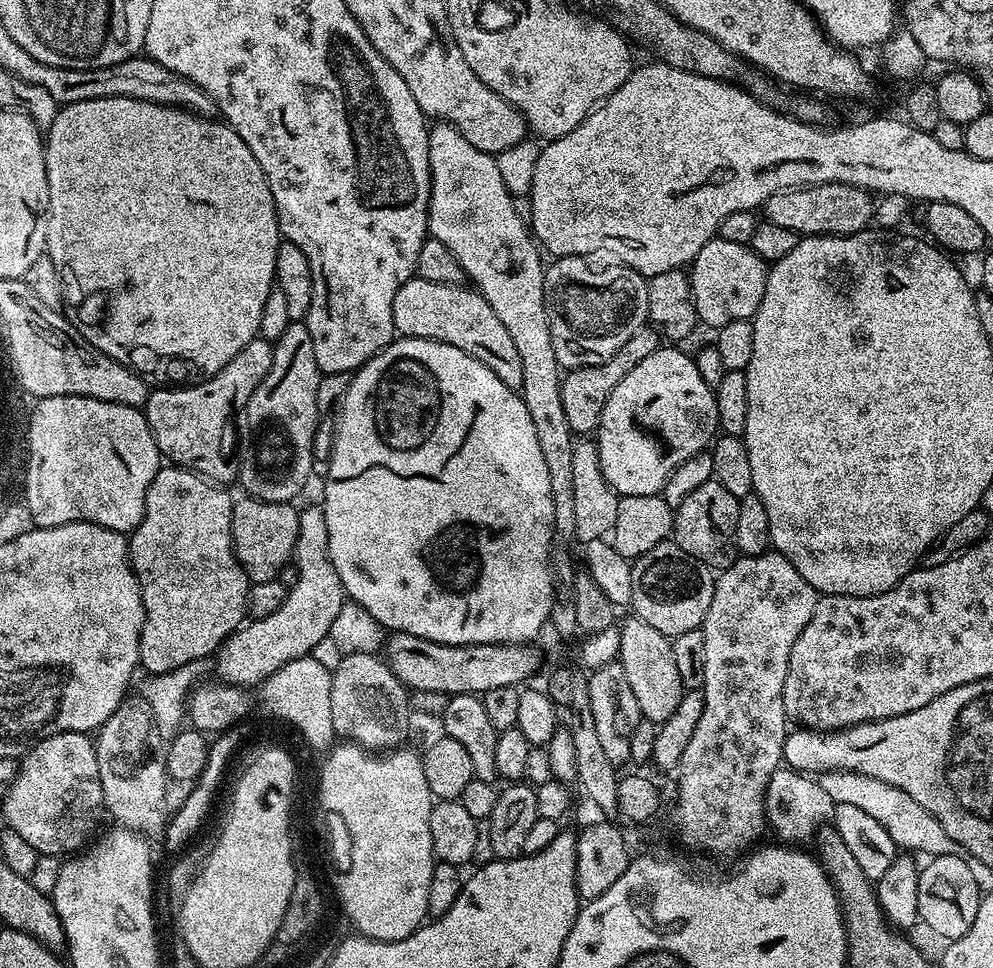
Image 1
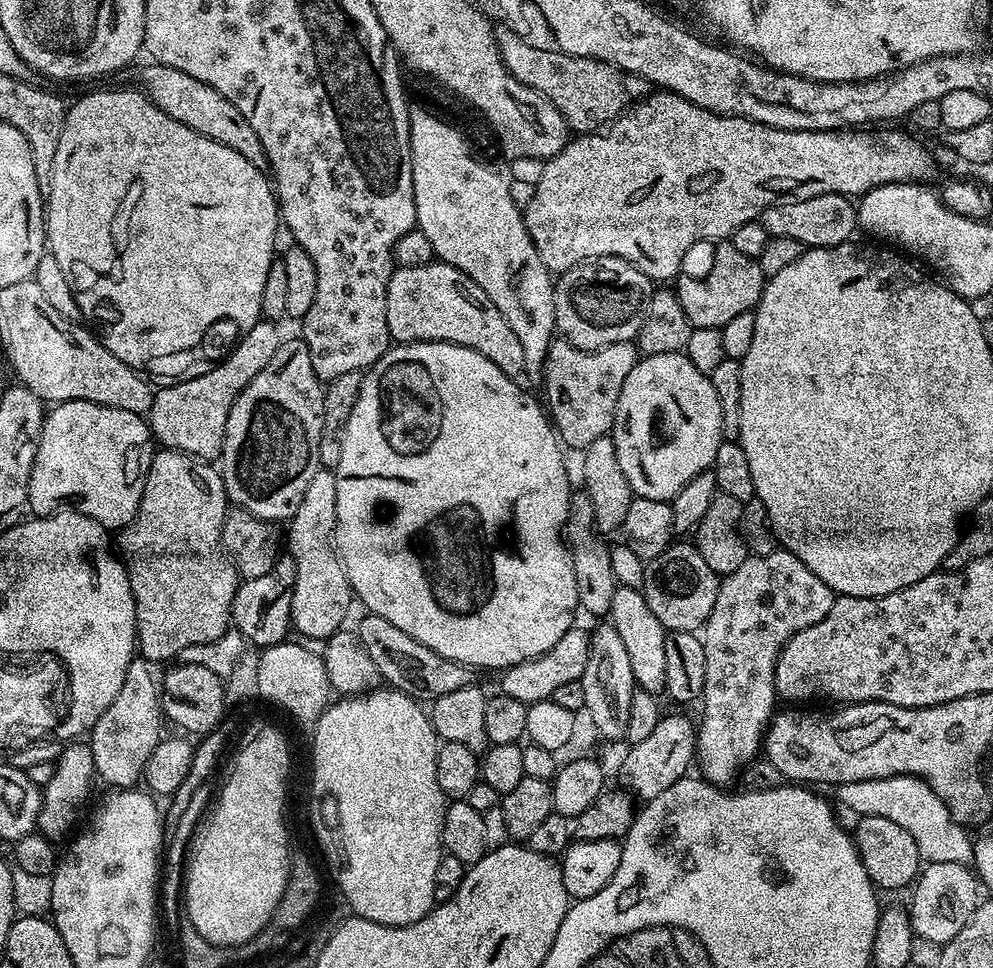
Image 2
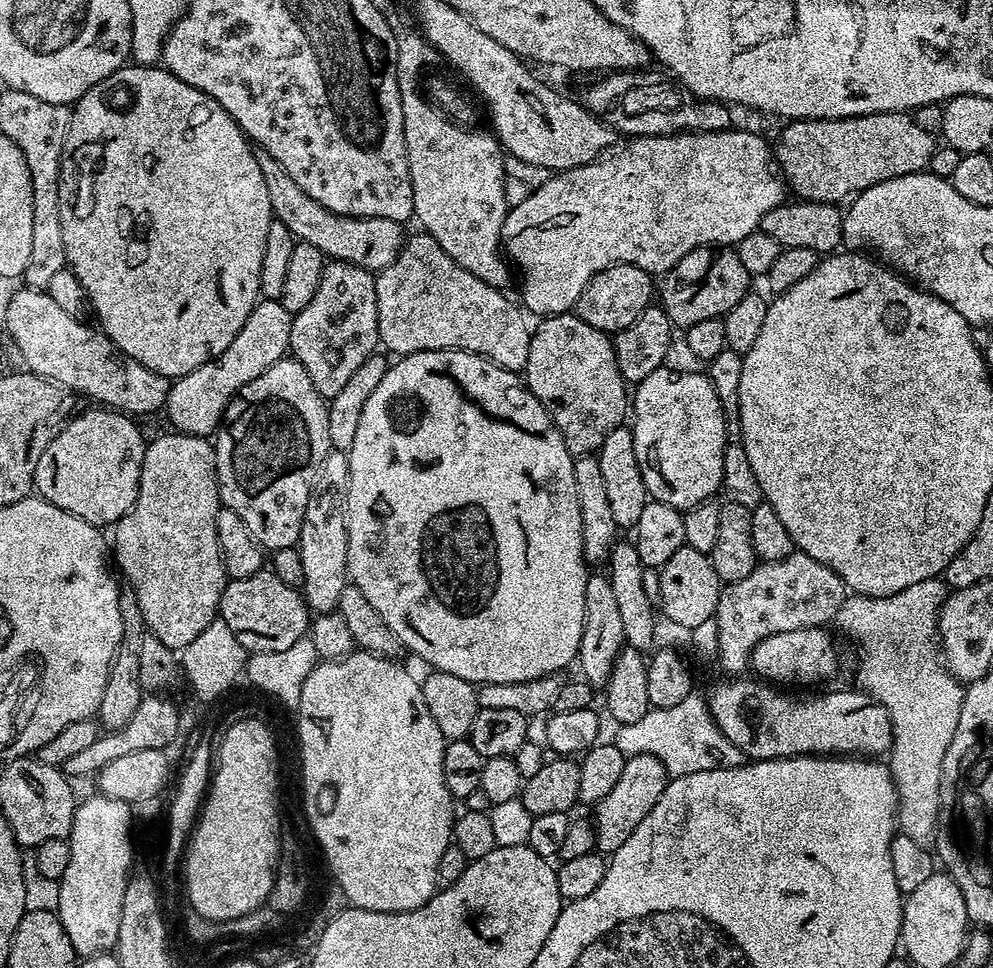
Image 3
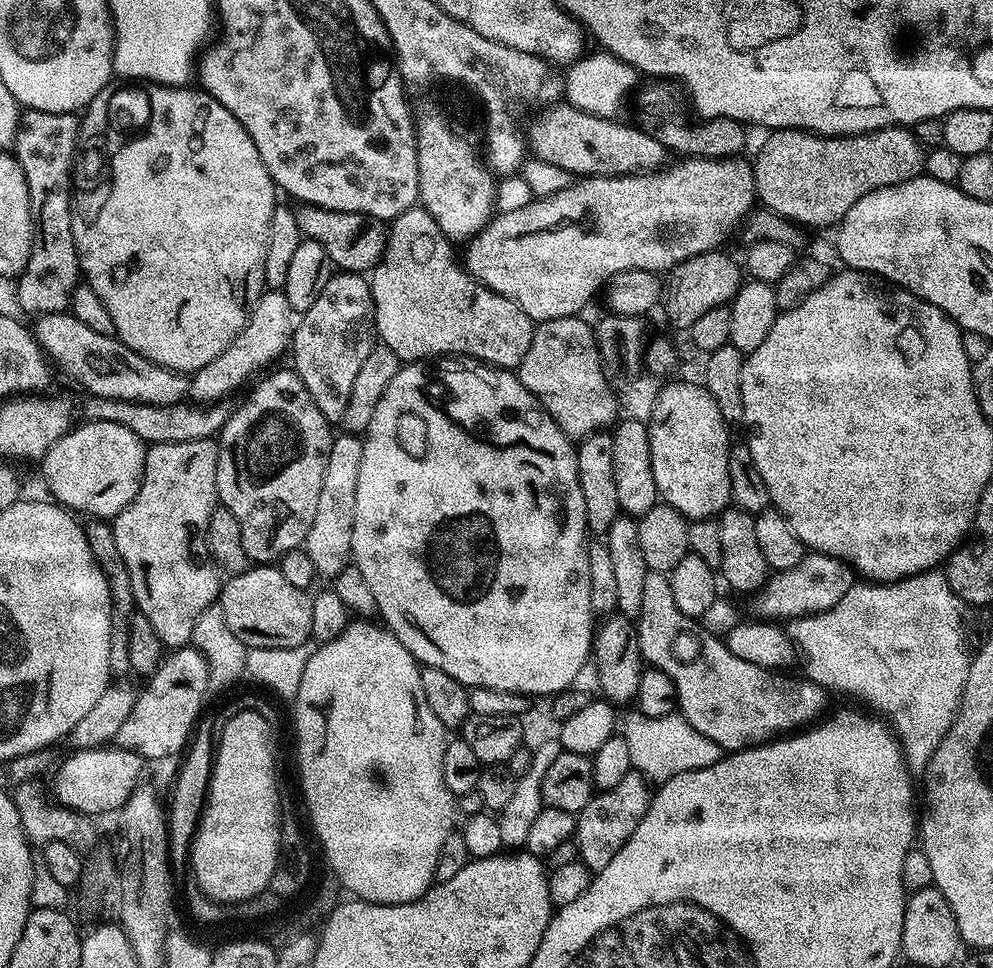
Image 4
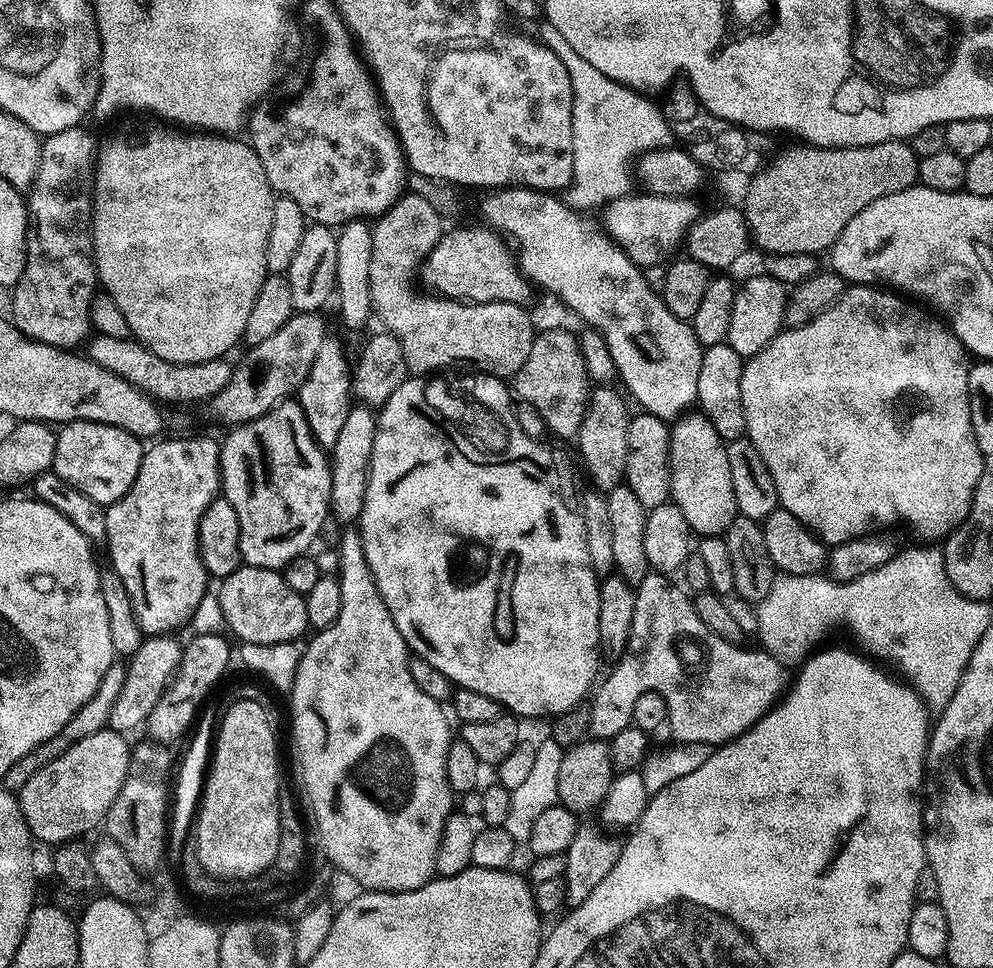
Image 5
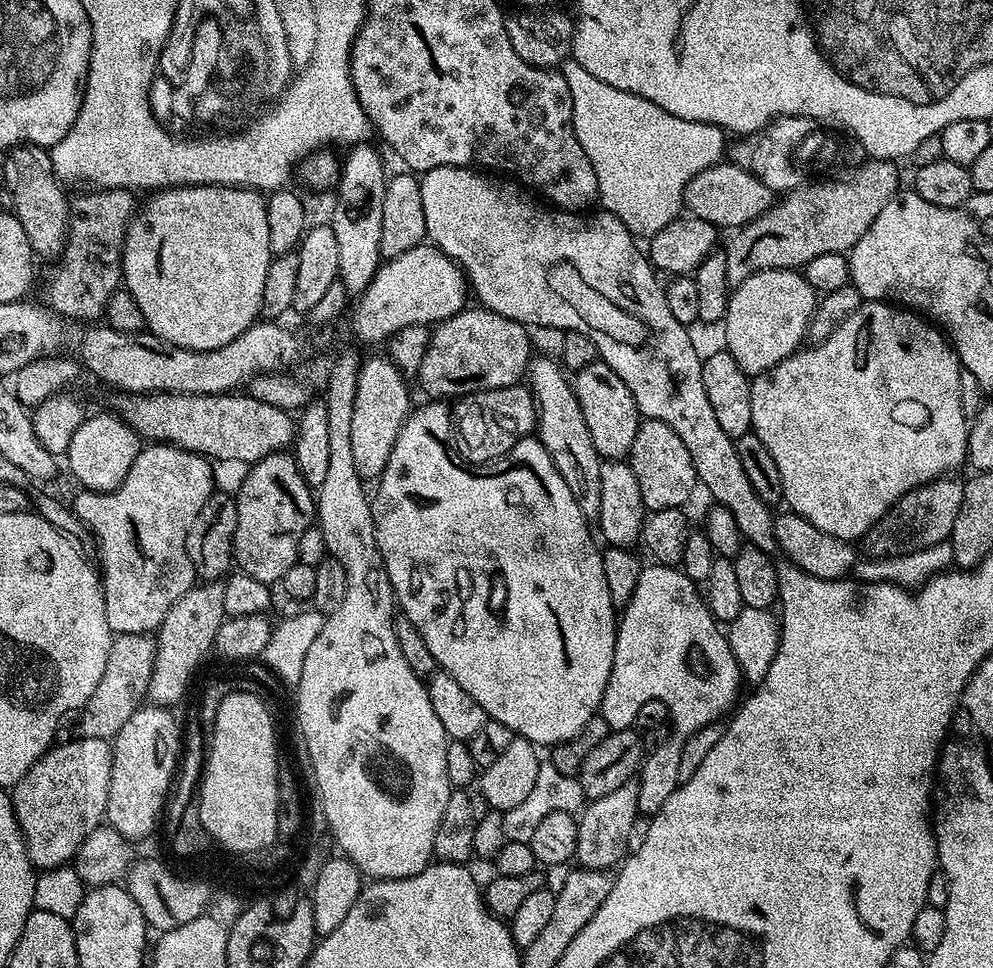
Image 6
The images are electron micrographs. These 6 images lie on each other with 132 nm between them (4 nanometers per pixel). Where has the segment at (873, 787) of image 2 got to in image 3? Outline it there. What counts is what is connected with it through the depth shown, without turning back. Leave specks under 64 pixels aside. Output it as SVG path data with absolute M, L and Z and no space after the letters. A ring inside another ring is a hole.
M940 578L914 582L914 586L906 586L906 590L898 590L898 594L889 596L852 594L845 599L834 621L835 627L848 632L849 638L857 644L856 656L860 661L856 664L856 680L861 684L857 685L888 711L893 722L916 720L916 728L895 729L890 749L890 771L896 784L899 827L903 835L923 845L927 845L936 835L936 821L940 818L942 758L946 758L946 750L958 730L966 691L965 685L952 677L938 655L938 613L945 595L946 585Z

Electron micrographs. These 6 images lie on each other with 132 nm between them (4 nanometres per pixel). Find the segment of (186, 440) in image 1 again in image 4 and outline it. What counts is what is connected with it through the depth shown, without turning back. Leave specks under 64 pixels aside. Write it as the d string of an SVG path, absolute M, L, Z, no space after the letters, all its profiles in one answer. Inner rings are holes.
M265 290L258 298L256 305L252 307L252 312L248 316L248 321L243 330L234 338L234 342L230 342L230 346L226 350L222 350L222 354L218 354L218 358L214 358L214 362L210 362L206 366L202 366L191 377L190 380L190 396L196 402L211 402L214 400L223 400L231 397L232 391L247 378L251 372L258 368L264 367L266 364L272 363L278 356L289 351L292 343L292 335L296 333L298 323L298 314L294 310L294 306L290 306L290 298L286 298L283 290Z

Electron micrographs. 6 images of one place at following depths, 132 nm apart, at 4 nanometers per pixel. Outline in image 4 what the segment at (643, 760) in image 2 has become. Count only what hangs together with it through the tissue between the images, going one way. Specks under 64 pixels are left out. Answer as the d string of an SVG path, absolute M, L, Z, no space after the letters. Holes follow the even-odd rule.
M637 770L630 771L618 786L597 791L576 818L576 850L580 863L595 874L610 866L610 858L622 850L622 846L634 834L638 822L646 818L646 810L652 801L649 781Z

